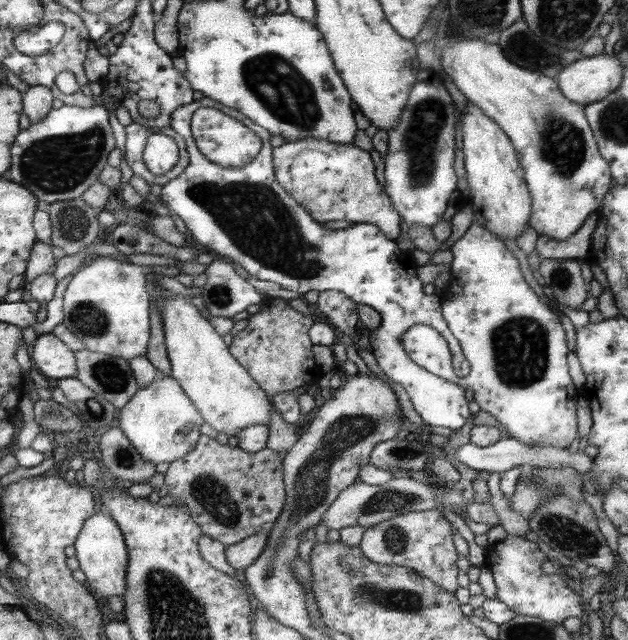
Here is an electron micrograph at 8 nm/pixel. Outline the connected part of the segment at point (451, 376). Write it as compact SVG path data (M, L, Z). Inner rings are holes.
M473 222L449 250L453 254L453 262L449 264L451 282L441 294L443 316L449 324L449 330L459 340L461 350L471 364L471 372L467 376L457 376L449 342L431 326L413 326L401 336L409 358L431 374L437 374L447 382L465 386L471 392L471 400L479 404L479 410L489 412L493 418L497 418L497 422L507 430L509 438L515 438L525 446L529 446L529 442L537 442L539 448L553 446L567 450L569 442L577 434L575 400L579 396L579 390L573 388L567 374L565 332L561 324L557 324L557 316L551 314L547 306L541 306L539 298L525 284L519 272L519 264L511 256L511 252L499 240L495 240L493 232L485 230L477 222Z

